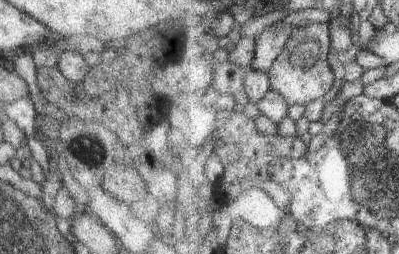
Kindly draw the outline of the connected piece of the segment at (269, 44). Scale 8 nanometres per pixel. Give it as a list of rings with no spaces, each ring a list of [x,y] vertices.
[[[282,21],[267,27],[256,38],[256,55],[252,68],[269,73],[275,59],[287,51],[288,44],[293,35],[299,35],[303,24],[286,25]]]

